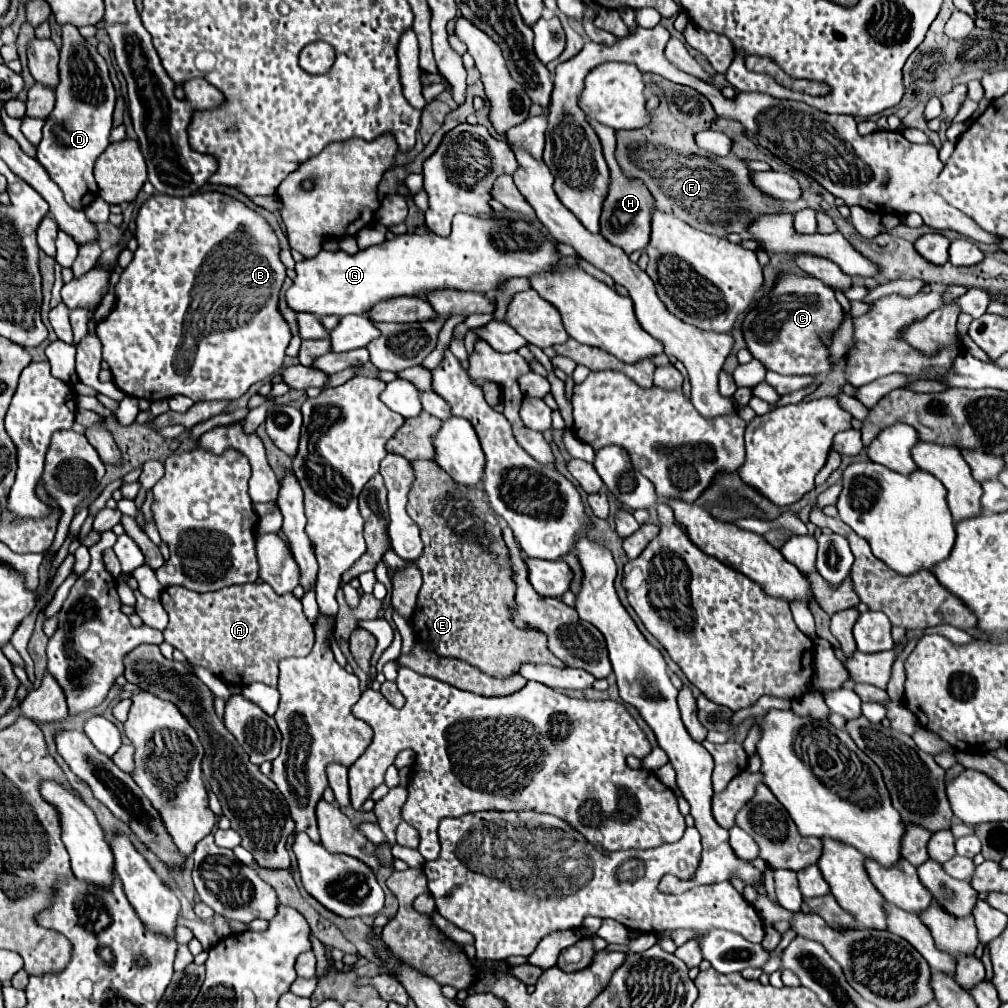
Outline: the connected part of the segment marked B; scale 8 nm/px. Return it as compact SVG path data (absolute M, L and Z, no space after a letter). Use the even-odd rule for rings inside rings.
M205 191L205 193L195 193L189 197L171 197L171 195L161 195L155 193L151 195L147 201L143 201L137 219L135 219L135 239L139 243L133 261L129 263L129 267L121 273L117 285L115 285L115 307L111 309L111 313L99 321L97 325L97 337L103 343L103 361L109 363L109 369L113 373L113 383L127 395L137 397L137 399L147 399L147 401L159 401L159 399L169 399L175 395L185 395L191 397L193 401L211 401L211 399L239 399L243 393L249 391L249 387L253 383L265 381L267 377L275 375L285 359L285 349L291 341L291 329L289 323L285 321L285 317L279 311L279 291L283 287L283 281L287 277L287 269L279 259L281 247L279 247L279 239L275 235L275 229L267 223L267 219L263 215L259 215L257 211L253 211L251 207L247 207L243 201L227 195L227 193L219 193L219 191ZM231 297L257 297L253 301L257 303L247 303L247 305L233 305L233 301L229 301Z

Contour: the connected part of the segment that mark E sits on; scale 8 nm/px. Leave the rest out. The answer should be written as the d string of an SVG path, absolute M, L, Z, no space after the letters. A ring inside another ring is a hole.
M411 461L411 465L417 479L409 493L407 513L419 525L425 545L423 555L413 561L413 565L419 567L423 573L419 605L411 617L415 639L419 643L425 643L439 657L467 661L479 671L499 679L515 675L525 663L547 663L565 669L567 665L549 651L547 635L543 631L535 627L521 629L511 617L515 607L515 581L511 559L503 541L499 519L485 499L485 491L481 487L463 489L463 485L455 485L455 481L451 481L451 477L435 461Z

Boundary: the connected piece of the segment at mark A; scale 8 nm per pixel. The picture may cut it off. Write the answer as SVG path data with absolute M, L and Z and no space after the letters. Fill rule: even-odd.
M267 583L231 585L213 593L195 593L185 587L167 587L161 595L161 603L169 615L169 625L163 631L165 641L177 647L193 665L209 669L221 681L239 689L255 681L275 687L279 677L279 661L287 657L303 657L313 649L313 625L305 617L301 601L293 593L277 595Z

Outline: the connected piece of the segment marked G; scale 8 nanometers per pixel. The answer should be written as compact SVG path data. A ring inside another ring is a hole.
M457 213L453 219L453 231L449 237L439 237L435 233L427 235L395 235L379 245L371 245L367 249L359 249L355 255L345 251L325 251L321 249L319 255L305 259L303 263L295 265L297 277L293 279L293 287L287 291L287 303L295 311L307 311L315 315L337 315L345 317L351 313L369 313L377 303L395 299L395 297L425 297L431 291L441 289L457 289L457 291L477 291L487 293L497 289L503 281L511 277L529 277L531 287L541 293L547 301L551 301L561 317L567 333L577 339L579 343L599 347L611 355L615 355L623 363L639 363L639 361L653 361L657 355L663 353L663 343L655 341L641 323L635 319L635 307L629 297L619 295L613 287L605 285L603 281L587 275L581 267L571 269L555 269L557 261L555 241L547 233L543 233L537 225L525 221L507 221L507 219L473 219L465 213Z

